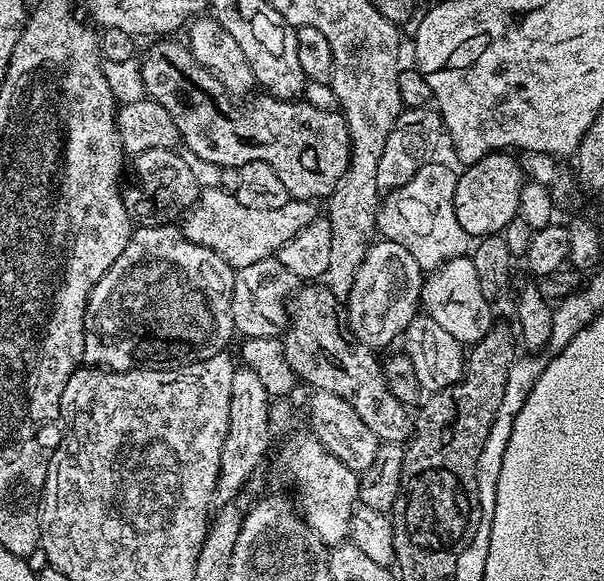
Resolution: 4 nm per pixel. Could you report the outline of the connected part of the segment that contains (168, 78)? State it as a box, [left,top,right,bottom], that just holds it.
[140,36,350,200]

